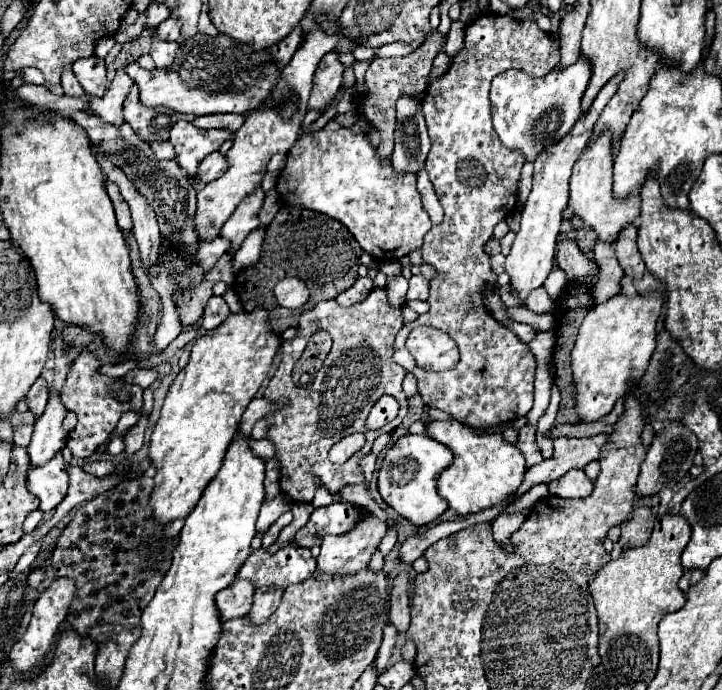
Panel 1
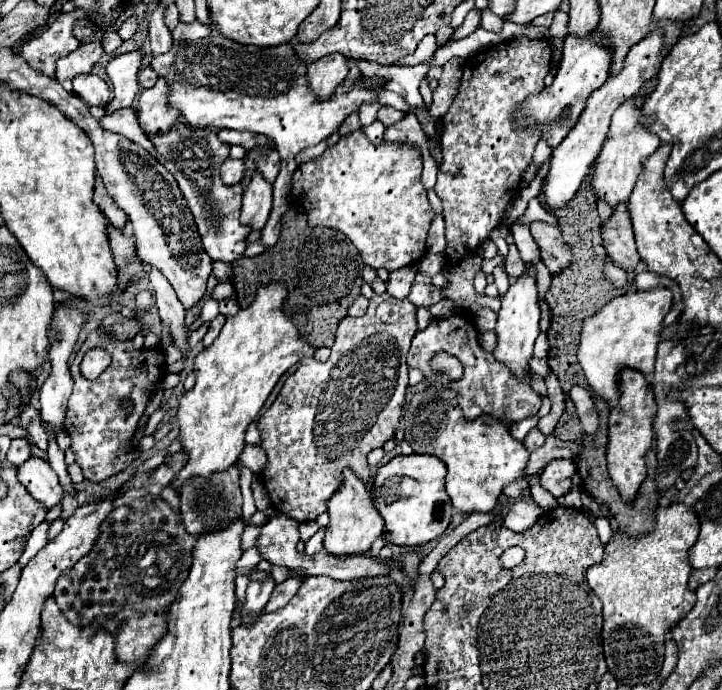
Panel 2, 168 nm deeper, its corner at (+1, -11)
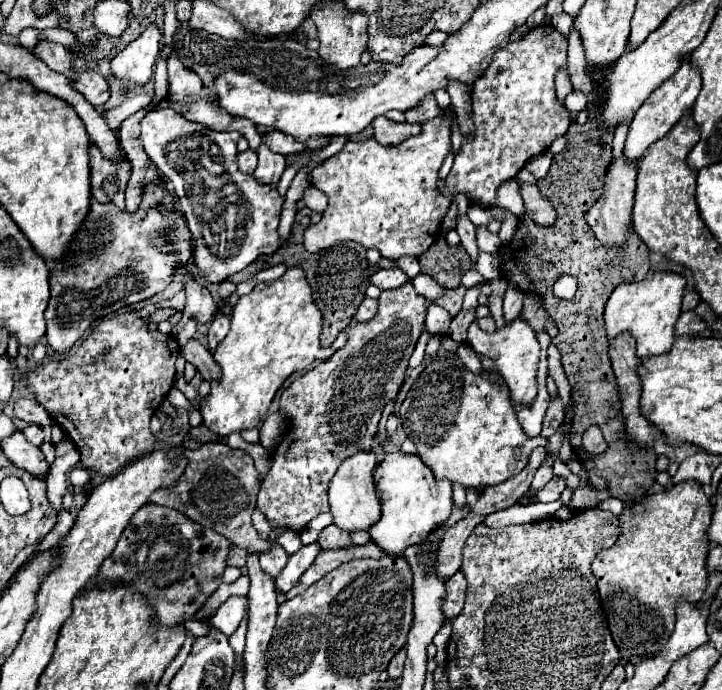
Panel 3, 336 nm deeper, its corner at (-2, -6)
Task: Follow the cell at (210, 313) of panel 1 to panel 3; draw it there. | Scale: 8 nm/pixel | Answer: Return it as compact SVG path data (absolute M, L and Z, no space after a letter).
M218 314L212 322L210 322L210 330L208 330L208 350L214 352L218 342L228 334L230 328L230 316L226 314Z

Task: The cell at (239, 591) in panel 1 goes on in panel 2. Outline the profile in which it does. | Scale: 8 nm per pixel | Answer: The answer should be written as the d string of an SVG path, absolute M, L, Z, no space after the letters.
M267 571L267 577L263 581L251 581L247 587L247 601L241 609L241 615L251 615L251 613L261 613L271 597L271 591L275 587L275 581L271 573Z

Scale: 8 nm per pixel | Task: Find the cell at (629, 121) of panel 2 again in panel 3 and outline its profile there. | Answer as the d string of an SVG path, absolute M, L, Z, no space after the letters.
M688 60L684 62L684 66L680 66L680 70L676 70L668 80L664 80L640 106L640 110L634 114L630 128L628 128L628 136L626 136L626 144L624 144L624 158L632 164L636 164L642 156L644 150L656 142L658 138L666 136L670 132L670 128L692 108L696 96L700 92L700 72L694 70Z

